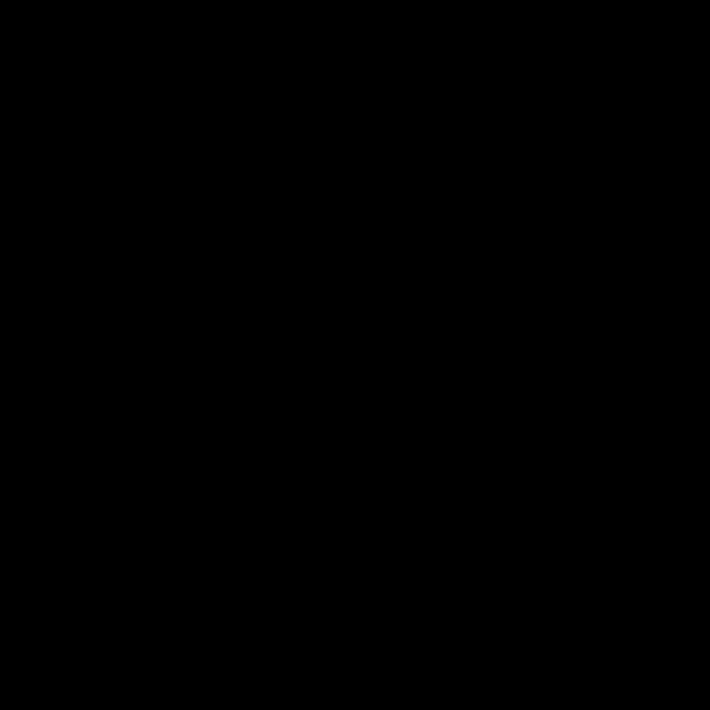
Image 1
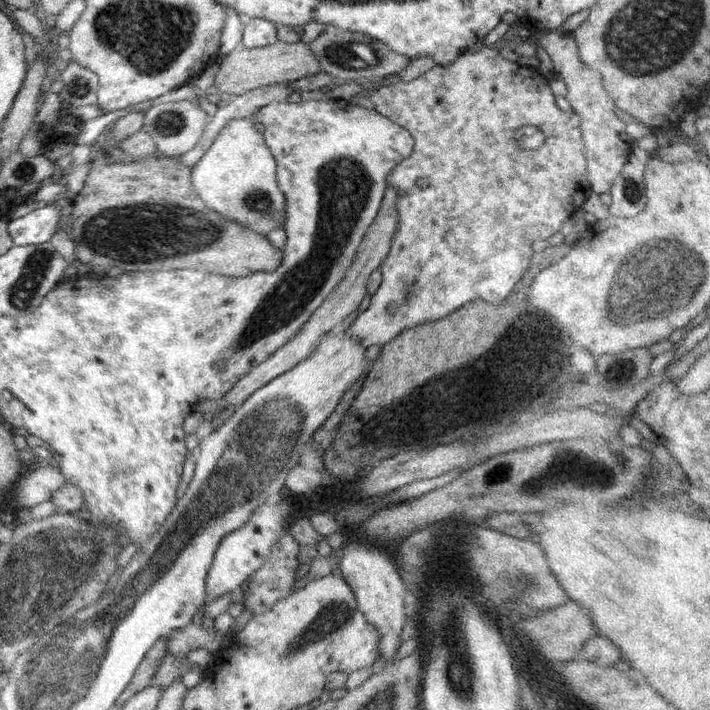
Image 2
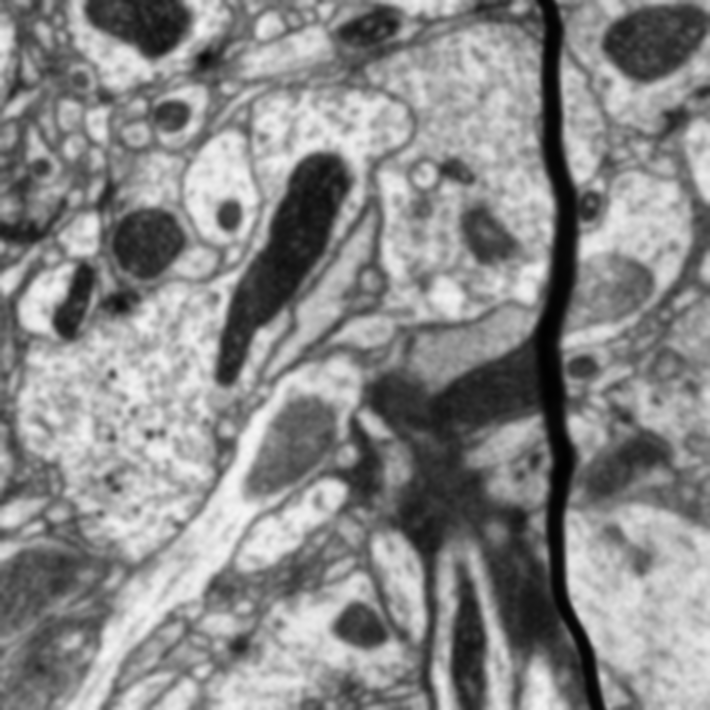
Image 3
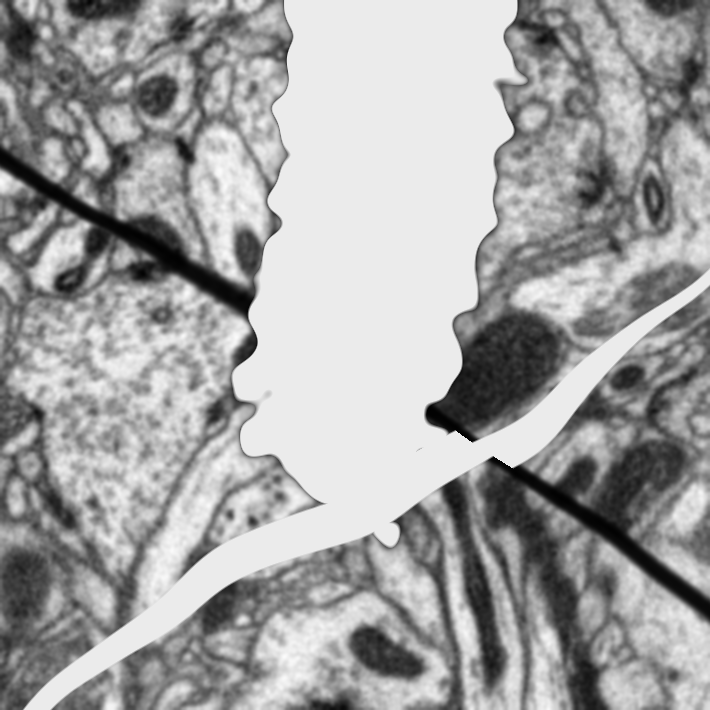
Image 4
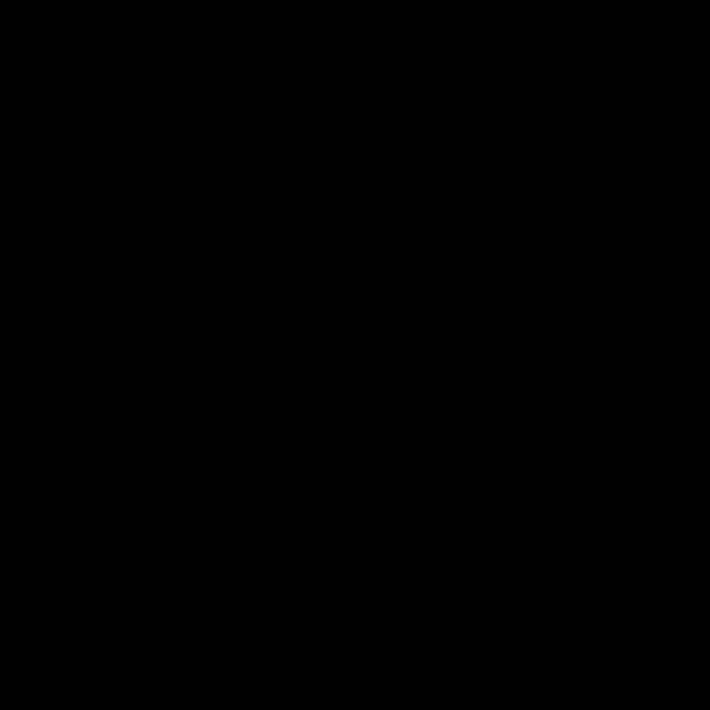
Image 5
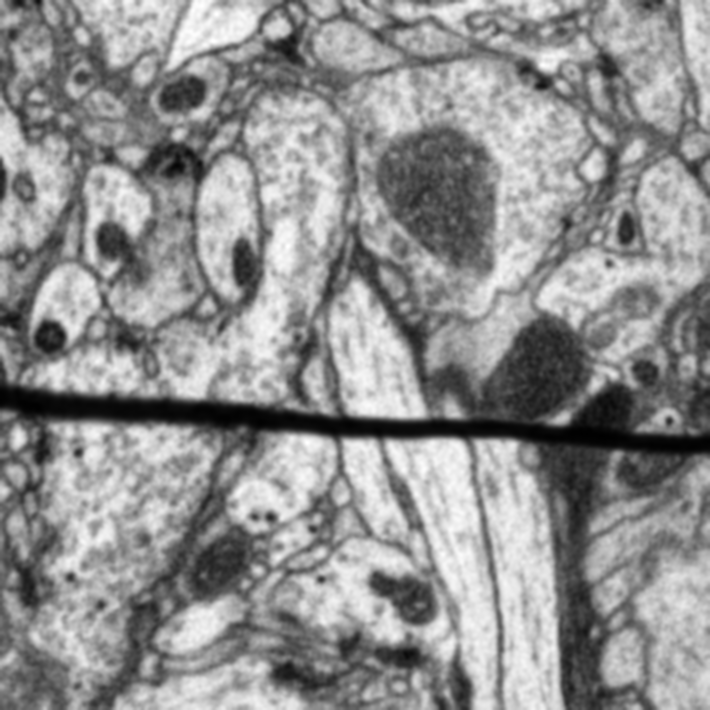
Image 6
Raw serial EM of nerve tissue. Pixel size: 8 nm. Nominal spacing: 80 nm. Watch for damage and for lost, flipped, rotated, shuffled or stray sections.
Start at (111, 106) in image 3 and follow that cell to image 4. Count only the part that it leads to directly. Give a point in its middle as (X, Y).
(97, 163)

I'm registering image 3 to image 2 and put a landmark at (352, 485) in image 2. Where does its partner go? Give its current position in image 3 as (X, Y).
(400, 471)

